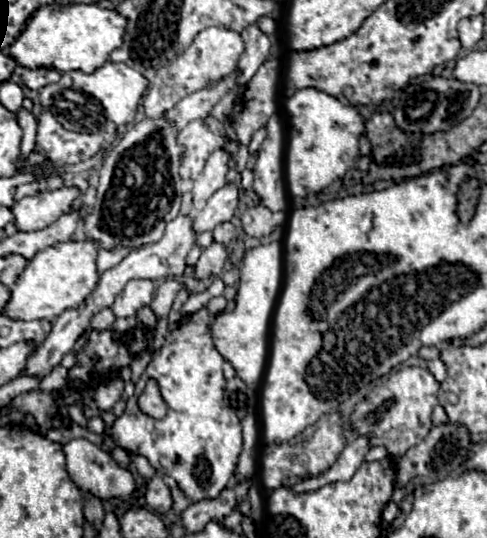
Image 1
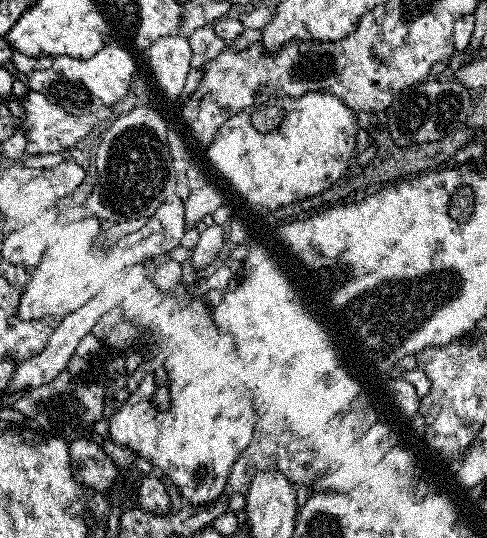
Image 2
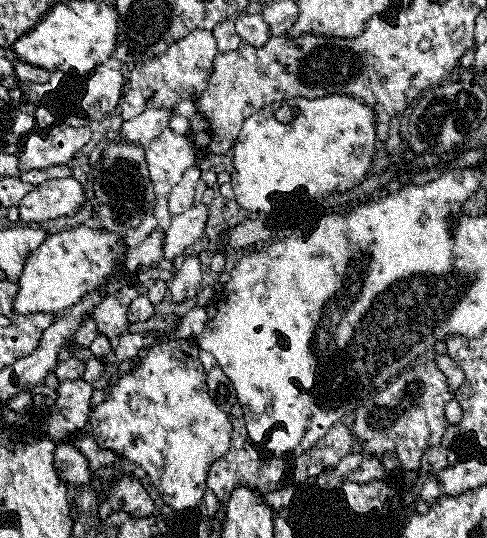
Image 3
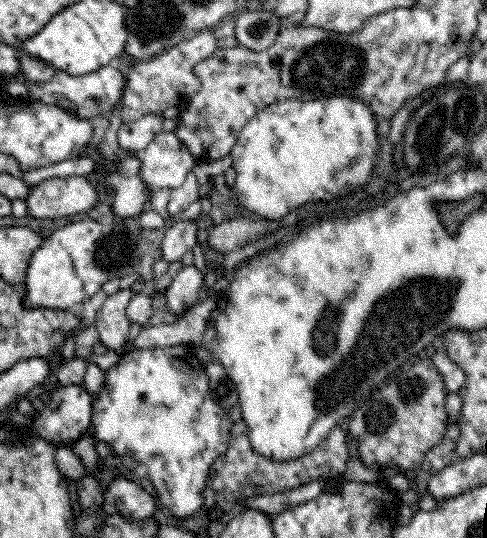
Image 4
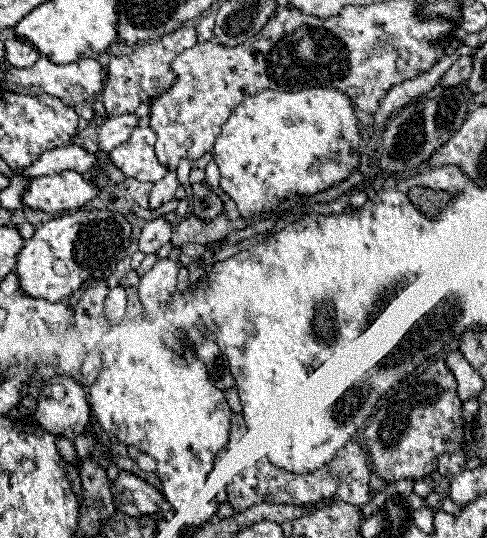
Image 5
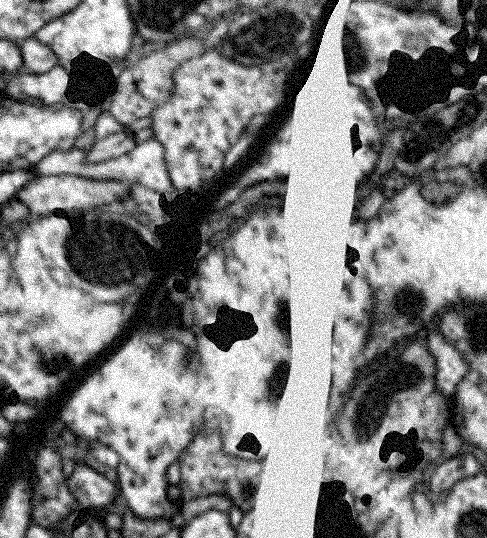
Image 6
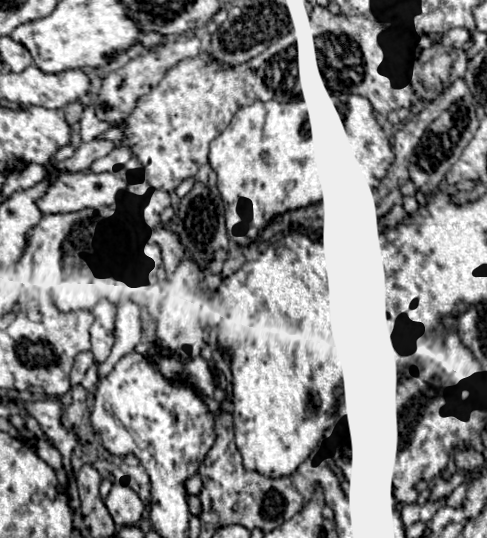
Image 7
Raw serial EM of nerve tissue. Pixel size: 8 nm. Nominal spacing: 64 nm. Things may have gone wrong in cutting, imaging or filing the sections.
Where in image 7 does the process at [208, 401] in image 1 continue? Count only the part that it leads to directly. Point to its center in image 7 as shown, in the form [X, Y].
[165, 423]

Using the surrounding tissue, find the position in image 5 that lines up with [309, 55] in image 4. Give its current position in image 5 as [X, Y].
[287, 44]

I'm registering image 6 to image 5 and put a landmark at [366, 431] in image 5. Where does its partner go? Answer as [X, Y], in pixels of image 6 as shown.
[345, 414]

